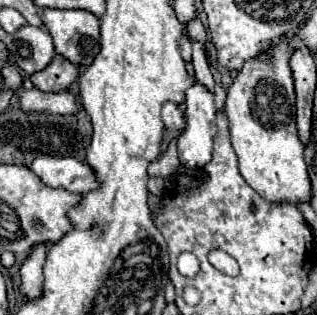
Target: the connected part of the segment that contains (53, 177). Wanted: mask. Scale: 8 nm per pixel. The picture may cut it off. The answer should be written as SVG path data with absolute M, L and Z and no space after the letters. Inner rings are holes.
M39 156L31 170L49 186L67 188L77 194L87 194L99 188L99 180L93 168L83 160L77 158L55 158L55 156Z

